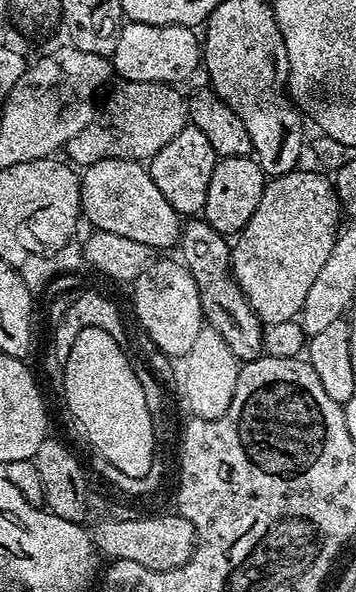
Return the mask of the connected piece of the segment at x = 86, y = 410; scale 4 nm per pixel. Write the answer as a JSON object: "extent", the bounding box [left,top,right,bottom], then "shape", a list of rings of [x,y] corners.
{"extent":[63,327,158,477],"shape":[[[87,327],[79,331],[64,362],[63,395],[70,415],[81,424],[86,439],[95,447],[95,453],[106,458],[123,475],[143,477],[150,470],[152,455],[158,443],[153,434],[151,414],[147,409],[142,384],[137,378],[134,363],[129,362],[129,357],[125,354],[125,347],[122,342],[107,335],[107,331],[99,331],[99,327]]]}

